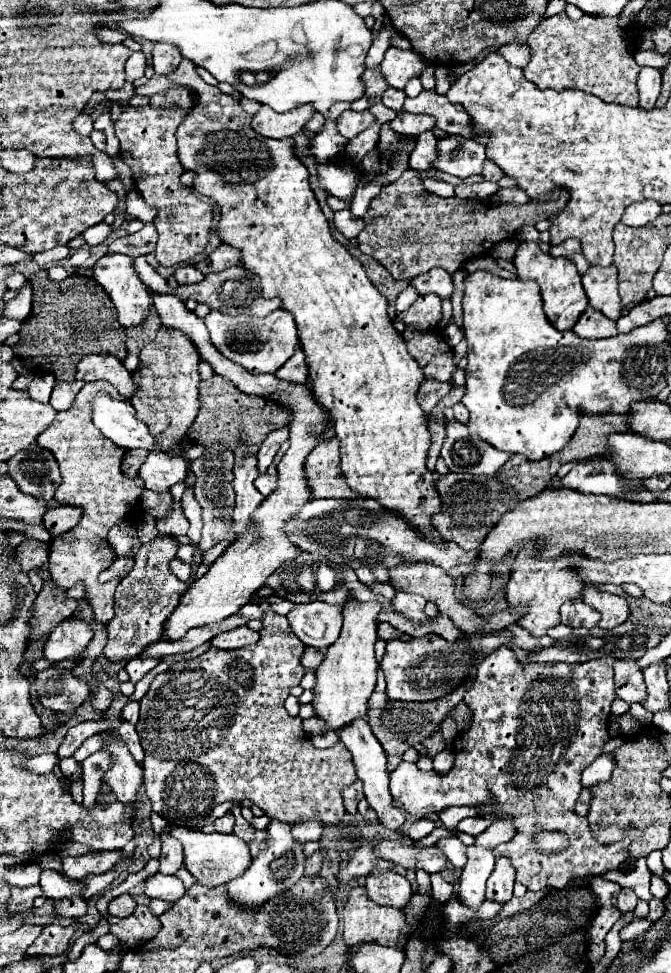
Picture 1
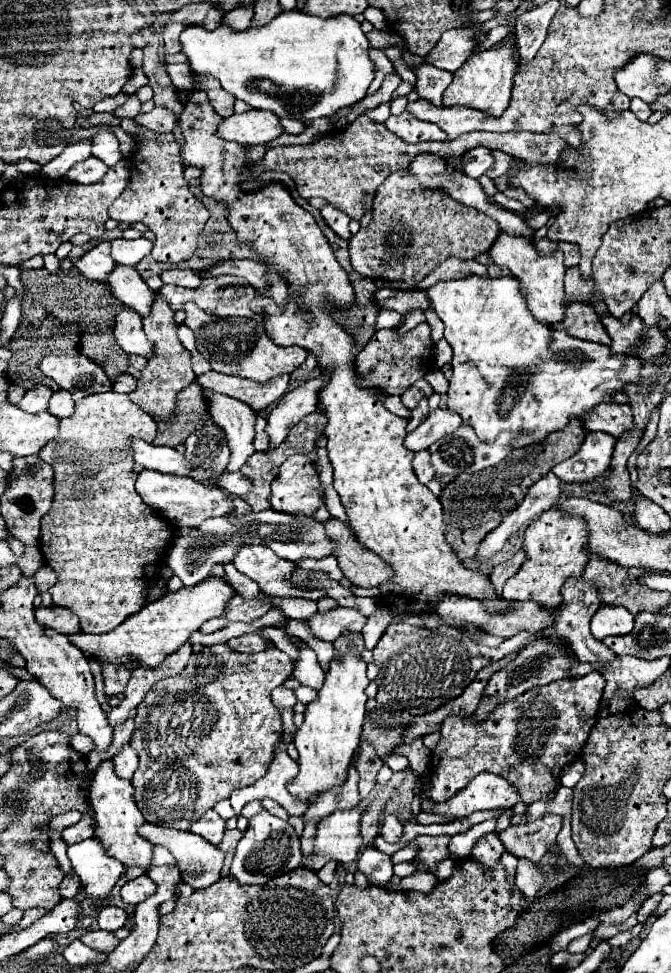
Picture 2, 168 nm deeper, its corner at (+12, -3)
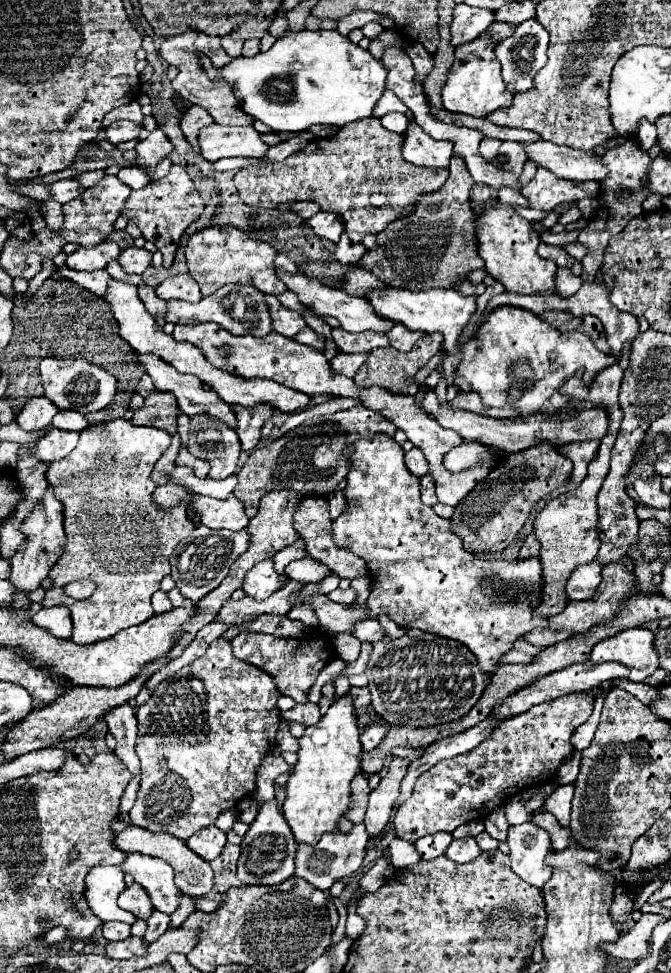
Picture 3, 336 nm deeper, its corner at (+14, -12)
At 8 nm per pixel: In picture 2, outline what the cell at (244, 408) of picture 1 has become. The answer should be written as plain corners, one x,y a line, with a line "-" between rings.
192,382
188,388
176,394
176,408
170,420
158,420
158,446
178,446
182,444
192,430
212,422
206,412
206,402
202,396
202,386

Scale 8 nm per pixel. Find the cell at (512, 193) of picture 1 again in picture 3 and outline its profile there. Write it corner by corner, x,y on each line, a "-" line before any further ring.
538,169
534,179
522,189
522,195
530,201
530,207
540,211
552,211
562,203
572,203
594,193
598,193
596,181
576,185
574,181
558,179
554,173
546,169

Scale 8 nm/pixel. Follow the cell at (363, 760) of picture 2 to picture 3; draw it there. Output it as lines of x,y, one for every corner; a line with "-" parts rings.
378,725
378,727
368,727
368,729
362,733
362,749
364,749
364,751
372,751
372,749
382,741
382,737
388,733
388,729
390,729
390,727
382,727
382,725

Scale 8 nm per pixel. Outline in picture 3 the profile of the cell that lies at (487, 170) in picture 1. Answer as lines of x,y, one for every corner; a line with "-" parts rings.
504,141
500,151
498,151
498,157
492,161
498,169
502,171
508,171
512,175
520,175
522,173
522,167
526,163
526,153
524,153
524,147
520,143
512,143
512,141

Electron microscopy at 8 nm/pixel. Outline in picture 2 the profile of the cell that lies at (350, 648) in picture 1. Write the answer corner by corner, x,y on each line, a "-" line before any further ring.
352,650
348,654
340,654
336,652
332,664
330,664
330,670
326,674
326,680
324,680
324,686
322,690
318,692
318,700
316,702
310,702
308,708
306,708
306,718
302,722
302,726
296,730
294,734
294,746
300,754
298,758
298,776
288,782
288,792
292,796
296,796
298,800
302,802
310,802
310,798
314,794
324,794
336,786
342,786
346,776
348,776
348,768
352,764
352,758
358,750
358,740
360,740
360,734
362,734
362,722
364,722
364,714
366,714
366,694
364,694
364,688
368,686
368,678
366,678
366,662
358,656
358,652

